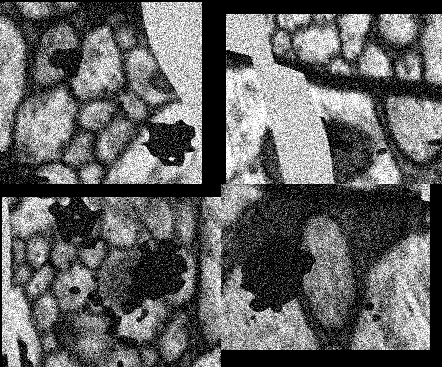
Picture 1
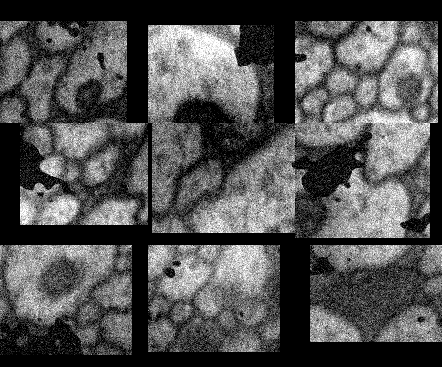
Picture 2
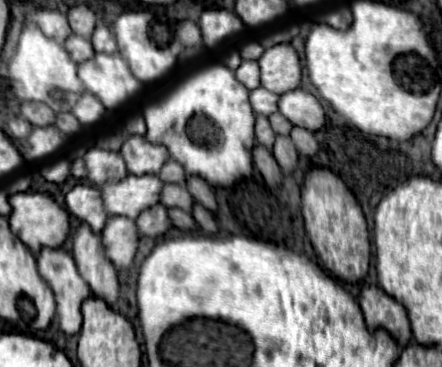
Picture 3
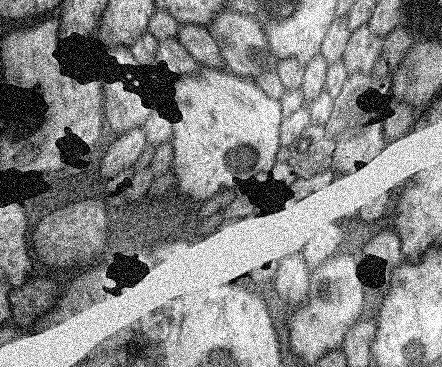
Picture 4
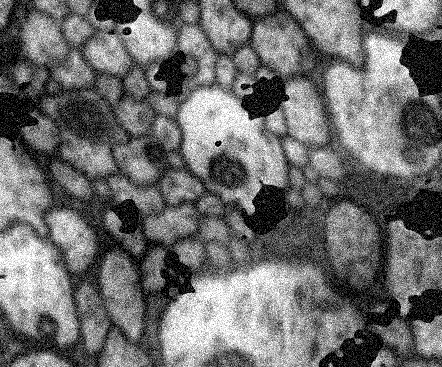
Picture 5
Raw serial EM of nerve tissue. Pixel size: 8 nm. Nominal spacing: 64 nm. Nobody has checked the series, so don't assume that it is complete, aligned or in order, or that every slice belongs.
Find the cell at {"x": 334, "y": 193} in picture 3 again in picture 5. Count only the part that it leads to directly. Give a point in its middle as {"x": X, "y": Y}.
{"x": 349, "y": 234}

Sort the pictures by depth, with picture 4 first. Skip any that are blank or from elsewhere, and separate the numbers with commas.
4, 5, 1, 2, 3

